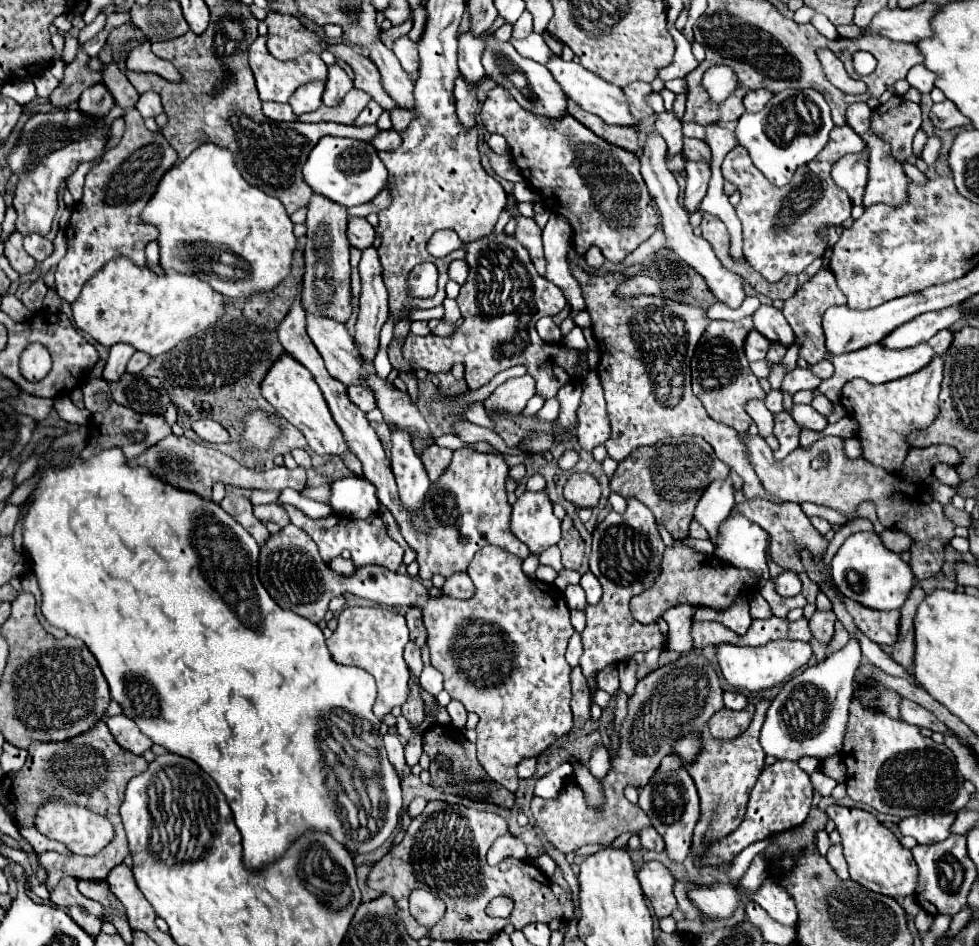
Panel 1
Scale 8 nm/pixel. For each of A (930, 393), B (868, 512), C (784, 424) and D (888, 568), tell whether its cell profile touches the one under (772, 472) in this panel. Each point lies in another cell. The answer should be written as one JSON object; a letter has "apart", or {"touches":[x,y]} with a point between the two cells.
{"A":{"touches":[878,465]},"B":{"touches":[874,508]},"C":{"touches":[785,456]},"D":{"touches":[911,570]}}

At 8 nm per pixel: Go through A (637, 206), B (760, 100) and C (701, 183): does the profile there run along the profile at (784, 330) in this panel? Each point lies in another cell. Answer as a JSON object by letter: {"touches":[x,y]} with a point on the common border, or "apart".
{"A":"apart","B":"apart","C":"apart"}

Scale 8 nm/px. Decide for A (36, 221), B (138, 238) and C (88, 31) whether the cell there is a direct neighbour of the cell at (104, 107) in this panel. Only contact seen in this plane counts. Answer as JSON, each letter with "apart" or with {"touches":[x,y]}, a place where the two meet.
{"A":{"touches":[90,113]},"B":{"touches":[110,92]},"C":"apart"}

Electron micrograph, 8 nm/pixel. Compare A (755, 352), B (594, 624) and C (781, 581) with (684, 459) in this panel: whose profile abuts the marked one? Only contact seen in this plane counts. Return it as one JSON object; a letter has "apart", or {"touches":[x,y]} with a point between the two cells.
{"A":"apart","B":{"touches":[643,505]},"C":"apart"}

